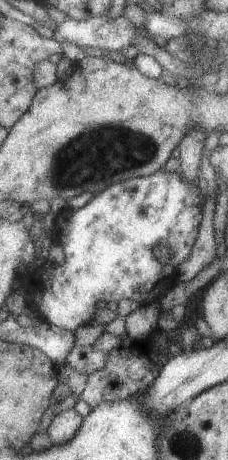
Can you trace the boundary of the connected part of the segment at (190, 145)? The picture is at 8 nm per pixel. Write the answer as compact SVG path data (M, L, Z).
M199 127L189 129L179 145L179 163L177 172L185 181L197 182L200 177L201 151L205 145L205 131Z

